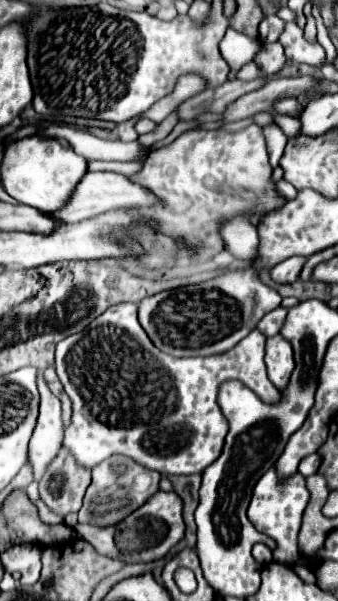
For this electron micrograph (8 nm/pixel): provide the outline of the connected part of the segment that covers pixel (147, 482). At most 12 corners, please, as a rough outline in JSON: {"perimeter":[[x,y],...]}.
{"perimeter":[[111,456],[93,468],[79,522],[115,526],[157,494],[159,472]]}

